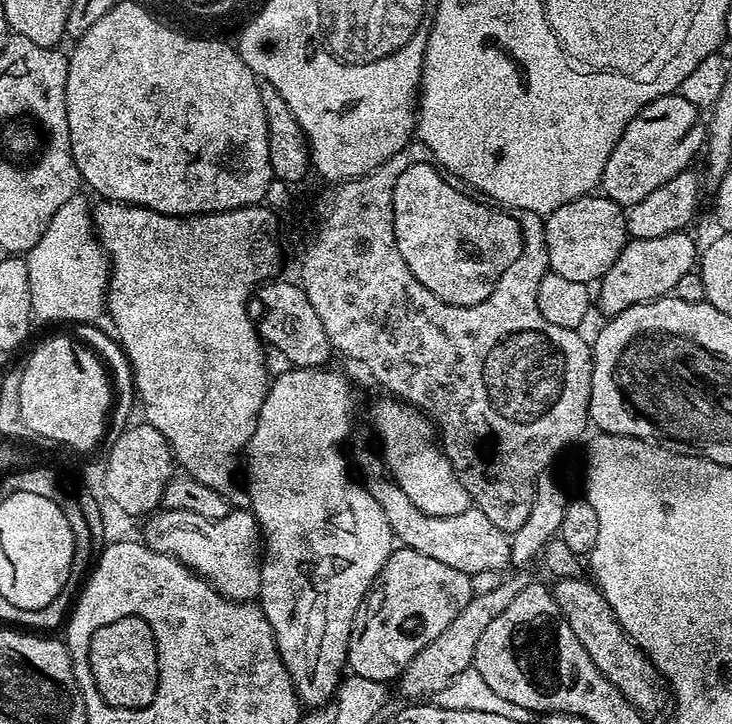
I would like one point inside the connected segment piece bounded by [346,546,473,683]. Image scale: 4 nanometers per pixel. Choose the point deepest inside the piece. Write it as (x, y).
(414, 597)

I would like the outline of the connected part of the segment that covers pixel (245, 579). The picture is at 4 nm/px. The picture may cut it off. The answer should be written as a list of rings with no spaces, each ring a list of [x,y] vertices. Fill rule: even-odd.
[[[164,508],[151,513],[146,523],[142,540],[155,552],[180,560],[229,600],[252,602],[259,597],[262,537],[251,511],[230,510],[226,518],[207,520],[181,508]]]

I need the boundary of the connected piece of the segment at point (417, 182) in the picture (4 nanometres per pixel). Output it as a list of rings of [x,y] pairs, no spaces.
[[[411,164],[398,176],[392,205],[395,214],[395,241],[411,273],[432,294],[437,294],[451,305],[476,305],[493,292],[498,278],[521,254],[521,227],[515,215],[498,209],[481,199],[470,198],[458,190],[435,165]]]

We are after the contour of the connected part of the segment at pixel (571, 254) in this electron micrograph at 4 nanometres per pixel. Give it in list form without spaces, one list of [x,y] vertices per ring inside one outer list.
[[[589,194],[566,206],[558,206],[544,220],[548,266],[573,282],[595,285],[614,266],[630,237],[624,221],[625,209],[603,194]]]

